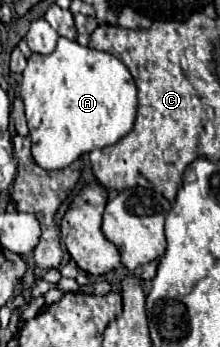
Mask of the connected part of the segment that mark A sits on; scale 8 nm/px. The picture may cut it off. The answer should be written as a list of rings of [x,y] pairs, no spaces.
[[[66,37],[58,39],[58,45],[50,55],[32,53],[32,57],[28,59],[28,67],[22,73],[20,95],[26,107],[26,119],[32,139],[32,157],[42,169],[50,171],[64,169],[80,155],[90,153],[96,147],[112,145],[118,139],[122,139],[134,127],[138,107],[134,79],[120,59],[104,51],[82,47]]]

